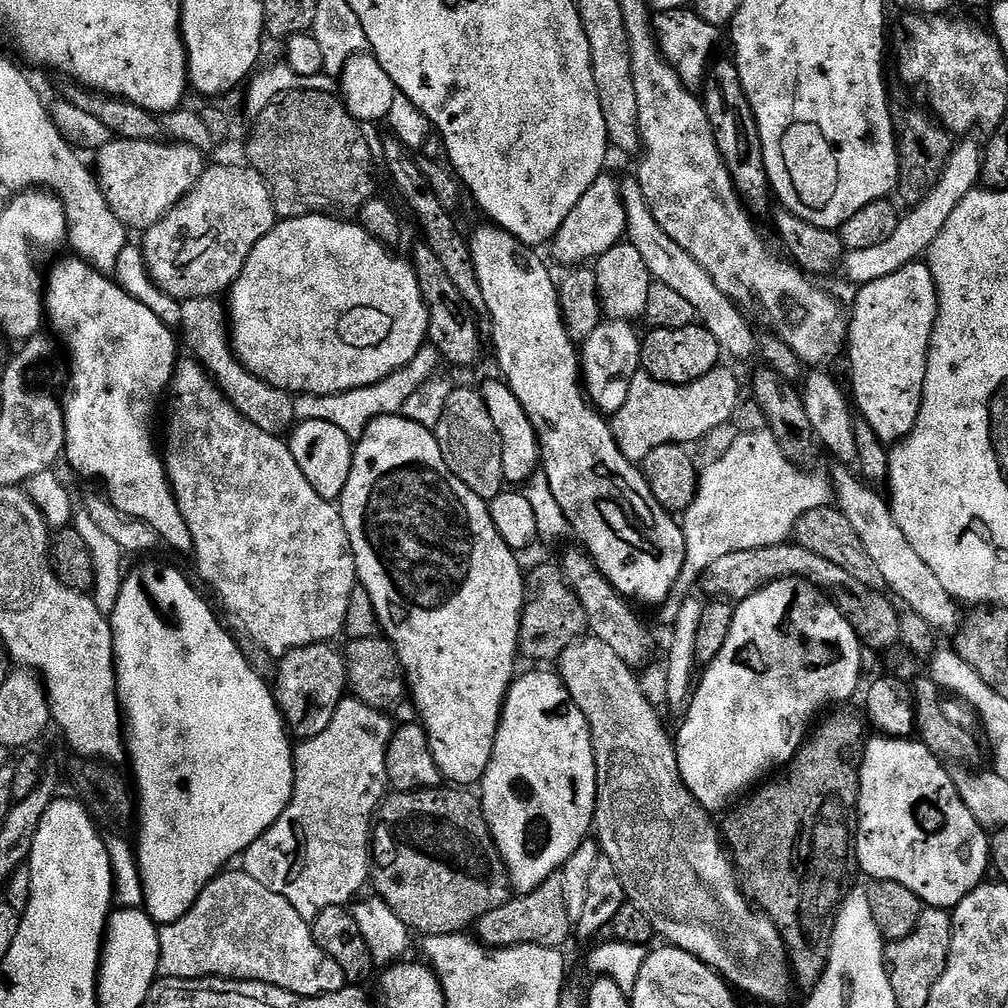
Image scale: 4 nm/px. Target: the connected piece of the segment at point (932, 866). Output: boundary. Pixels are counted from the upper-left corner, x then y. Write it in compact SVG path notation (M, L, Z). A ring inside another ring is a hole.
M879 734L873 735L873 737L873 740L871 737L865 743L864 761L860 771L860 811L858 813L854 845L855 863L858 865L859 871L861 868L865 872L865 877L874 880L902 882L902 886L906 886L906 890L914 890L914 894L918 894L918 898L927 907L951 910L955 908L958 902L962 902L962 898L966 898L966 894L974 891L979 884L985 883L987 876L984 875L990 872L989 833L974 818L974 814L970 814L970 810L966 810L966 802L962 802L962 798L952 781L952 772L949 769L944 769L947 767L942 763L940 757L934 755L923 742L916 738L893 738Z

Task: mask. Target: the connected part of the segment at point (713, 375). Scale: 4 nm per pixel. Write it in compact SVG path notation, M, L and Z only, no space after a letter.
M718 366L710 374L698 378L689 384L664 384L649 376L647 372L637 371L635 378L630 382L630 390L626 394L626 402L622 402L620 409L611 417L612 433L626 458L633 462L644 461L646 456L658 446L678 444L691 446L695 440L711 434L715 428L727 425L734 414L734 402L738 402L742 385L736 381L736 376L725 366Z

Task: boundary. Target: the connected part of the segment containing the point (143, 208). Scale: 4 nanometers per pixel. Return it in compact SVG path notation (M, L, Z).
M113 138L106 146L95 153L94 175L100 181L100 190L110 210L129 230L147 230L160 221L167 212L200 181L206 167L205 153L192 145L177 142L128 141Z

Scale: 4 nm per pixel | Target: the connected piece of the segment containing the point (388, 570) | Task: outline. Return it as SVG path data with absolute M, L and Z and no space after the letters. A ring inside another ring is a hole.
M403 414L378 417L374 422L370 422L370 426L366 426L362 438L355 441L350 478L346 482L346 490L339 498L338 507L352 547L359 587L368 591L368 600L372 603L381 626L384 627L383 635L396 647L396 653L400 655L400 665L404 667L404 674L410 685L410 700L412 696L417 710L420 711L418 720L428 734L430 750L434 754L434 760L438 762L441 777L456 786L479 785L492 761L496 731L500 725L500 716L504 713L504 697L508 695L518 672L516 660L518 661L520 651L520 623L526 595L526 572L525 569L520 569L521 557L503 540L495 528L486 501L474 494L474 490L470 490L466 482L459 480L448 469L436 441L435 431L418 426L418 422L410 422Z

